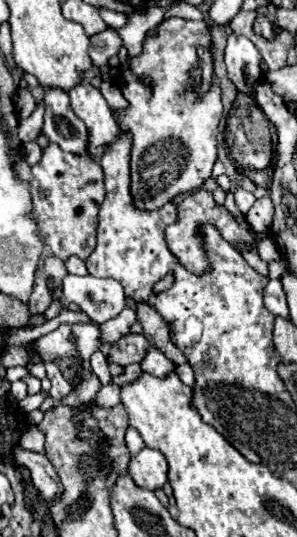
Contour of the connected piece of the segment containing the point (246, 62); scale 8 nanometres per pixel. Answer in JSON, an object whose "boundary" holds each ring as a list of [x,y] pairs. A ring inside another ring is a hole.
{"boundary":[[[230,35],[224,61],[228,76],[236,89],[250,95],[248,85],[258,83],[262,79],[262,69],[260,69],[262,57],[252,45],[252,41],[246,37]]]}

